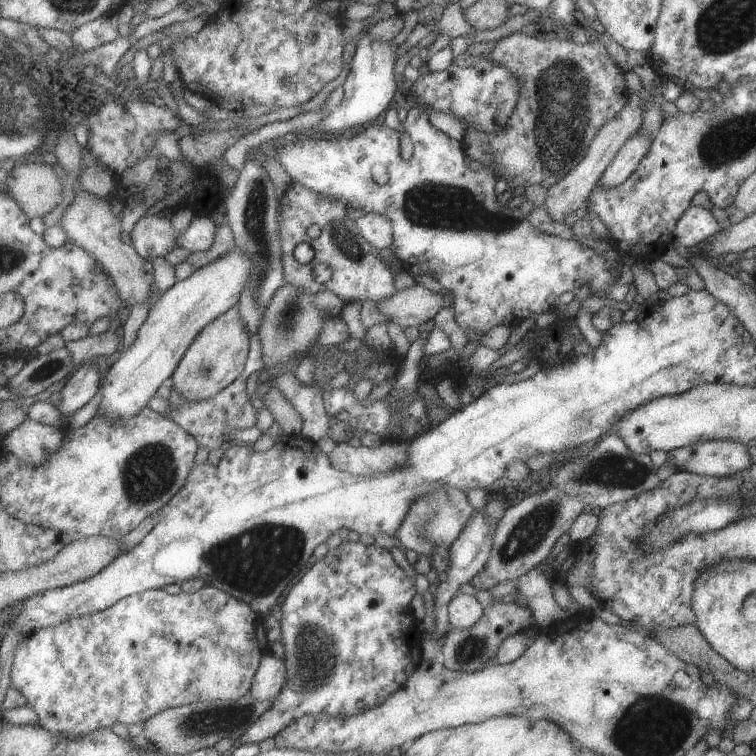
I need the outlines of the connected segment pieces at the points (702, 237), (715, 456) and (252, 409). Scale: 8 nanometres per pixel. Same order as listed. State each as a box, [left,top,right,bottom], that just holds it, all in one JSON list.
[[671,206,721,249],[667,440,752,477],[168,334,266,450]]

